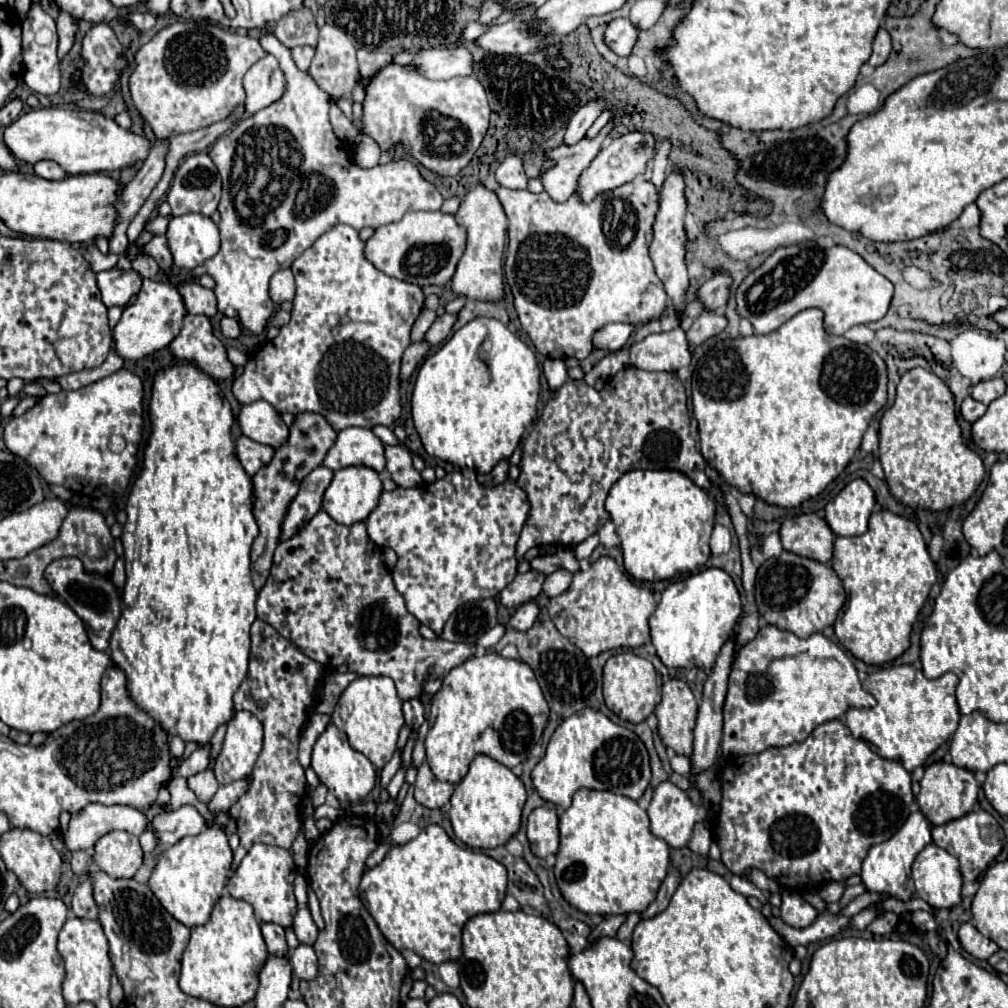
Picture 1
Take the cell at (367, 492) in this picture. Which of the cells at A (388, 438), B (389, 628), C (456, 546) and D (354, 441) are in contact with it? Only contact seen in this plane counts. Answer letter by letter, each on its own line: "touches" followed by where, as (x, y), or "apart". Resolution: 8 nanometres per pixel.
A: apart
B: touches (338, 522)
C: touches (375, 506)
D: touches (360, 466)

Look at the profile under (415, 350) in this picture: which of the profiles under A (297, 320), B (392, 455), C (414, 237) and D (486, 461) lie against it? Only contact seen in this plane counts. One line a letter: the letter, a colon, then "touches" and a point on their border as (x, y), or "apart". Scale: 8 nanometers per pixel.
A: touches (400, 363)
B: apart
C: apart
D: touches (424, 358)

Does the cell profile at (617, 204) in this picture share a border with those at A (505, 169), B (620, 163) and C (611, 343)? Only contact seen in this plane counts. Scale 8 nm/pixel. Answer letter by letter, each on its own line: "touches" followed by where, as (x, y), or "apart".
A: touches (512, 188)
B: touches (601, 192)
C: touches (606, 324)

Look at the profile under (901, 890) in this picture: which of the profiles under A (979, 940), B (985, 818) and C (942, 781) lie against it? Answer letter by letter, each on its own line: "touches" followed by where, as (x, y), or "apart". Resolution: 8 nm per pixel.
A: apart
B: touches (930, 834)
C: touches (925, 817)

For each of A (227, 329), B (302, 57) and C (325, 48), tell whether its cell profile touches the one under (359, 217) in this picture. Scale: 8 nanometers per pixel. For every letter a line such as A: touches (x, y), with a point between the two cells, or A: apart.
A: touches (237, 321)
B: touches (295, 63)
C: touches (319, 86)

